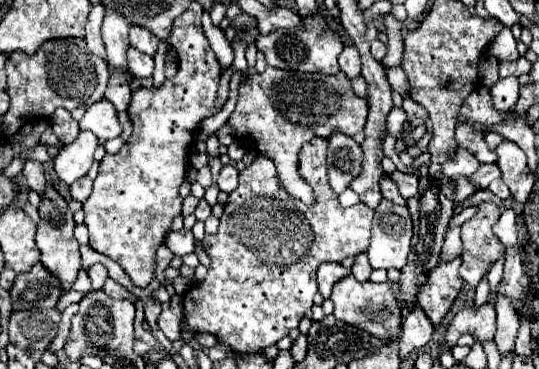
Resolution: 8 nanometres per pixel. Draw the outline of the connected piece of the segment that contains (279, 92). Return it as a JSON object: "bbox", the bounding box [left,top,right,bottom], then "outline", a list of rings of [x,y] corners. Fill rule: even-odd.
{"bbox":[228,67,368,205],"outline":[[[266,67],[262,75],[250,75],[240,85],[237,101],[228,125],[238,133],[238,137],[246,137],[246,146],[249,146],[250,139],[257,152],[274,161],[282,185],[306,205],[314,203],[314,195],[306,181],[298,177],[298,149],[312,137],[330,137],[332,133],[354,137],[364,129],[368,115],[368,101],[354,93],[350,79],[342,71],[338,75],[308,73],[306,77],[306,73],[286,73]],[[266,97],[274,103],[270,105]]]}

